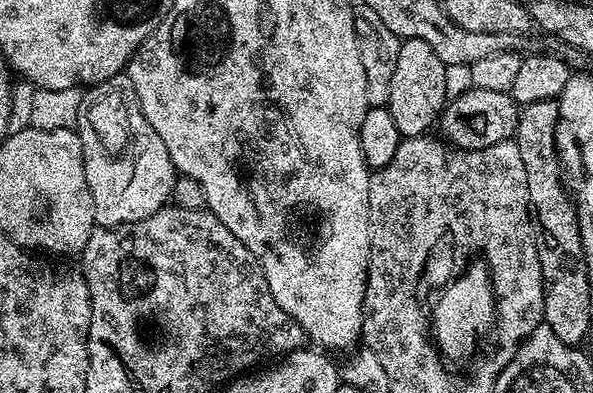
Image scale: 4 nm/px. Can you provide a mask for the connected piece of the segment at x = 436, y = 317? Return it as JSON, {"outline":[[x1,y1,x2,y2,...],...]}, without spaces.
{"outline":[[472,260,440,293,443,294,436,299,435,310,432,308,429,313,433,344,448,362,467,361,475,353,479,333,490,334,495,324,495,292,491,286,491,272,482,260]]}

